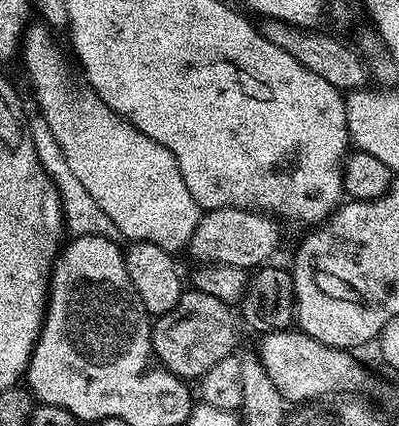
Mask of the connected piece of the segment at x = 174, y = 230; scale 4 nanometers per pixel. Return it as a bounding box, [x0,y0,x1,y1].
[21,24,203,252]

